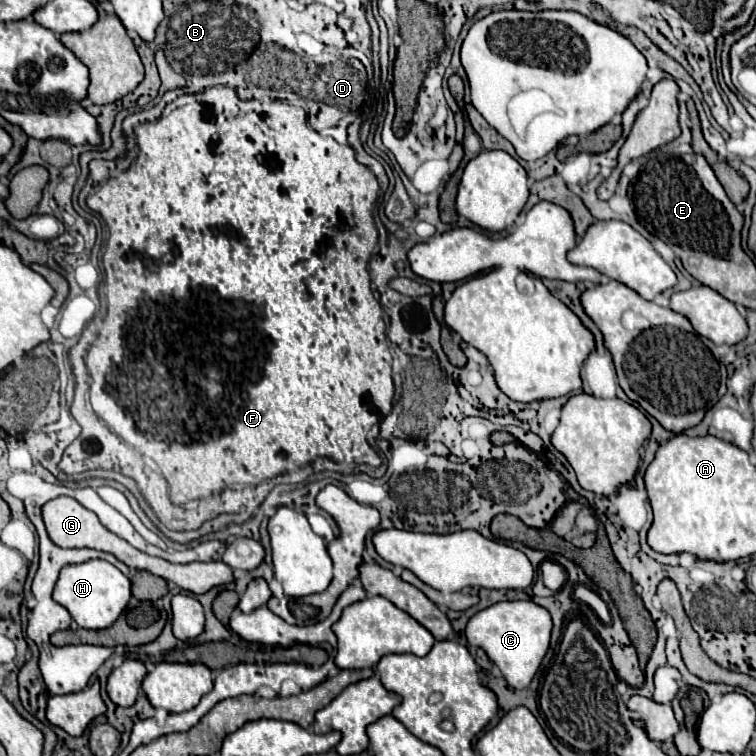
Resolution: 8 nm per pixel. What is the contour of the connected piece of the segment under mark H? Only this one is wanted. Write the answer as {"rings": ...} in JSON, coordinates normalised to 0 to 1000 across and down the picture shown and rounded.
{"rings":[[[120,739],[112,745],[86,747],[70,779],[70,792],[83,800],[99,824],[112,832],[139,832],[144,829],[163,808],[173,790],[171,766],[147,745],[136,739]]]}

